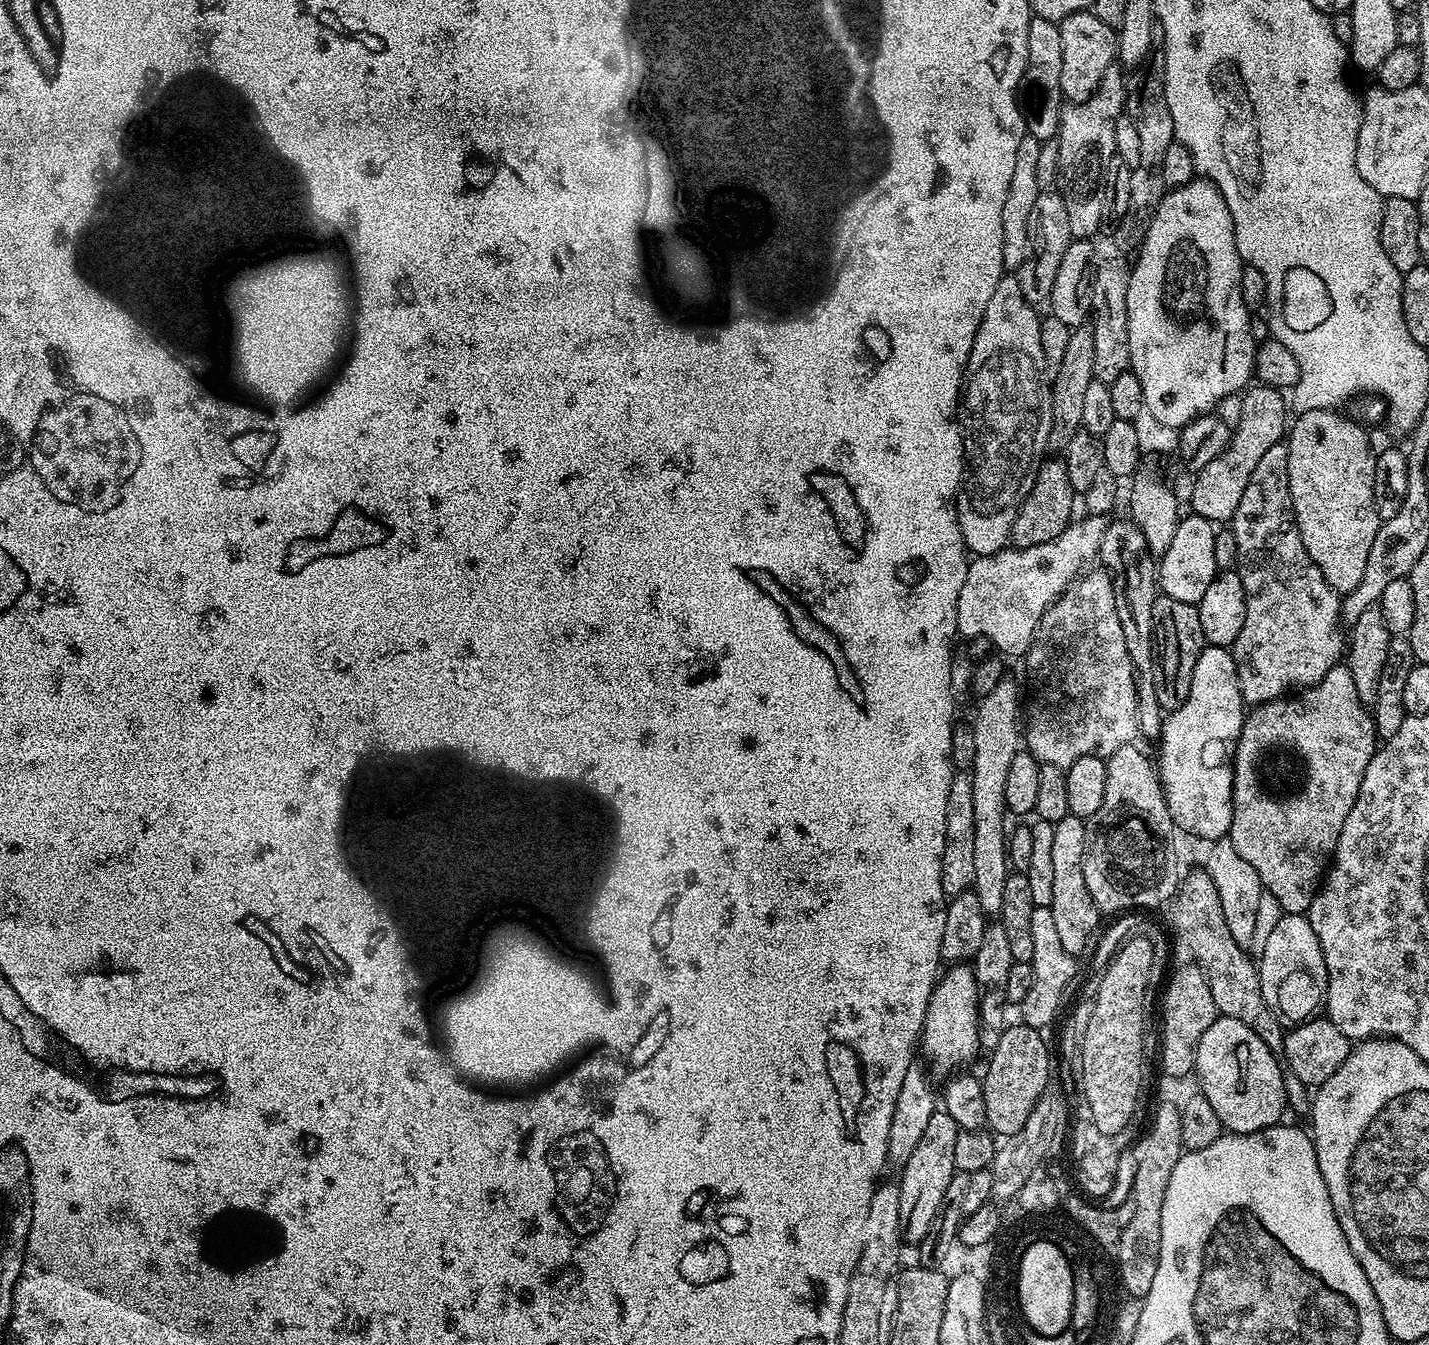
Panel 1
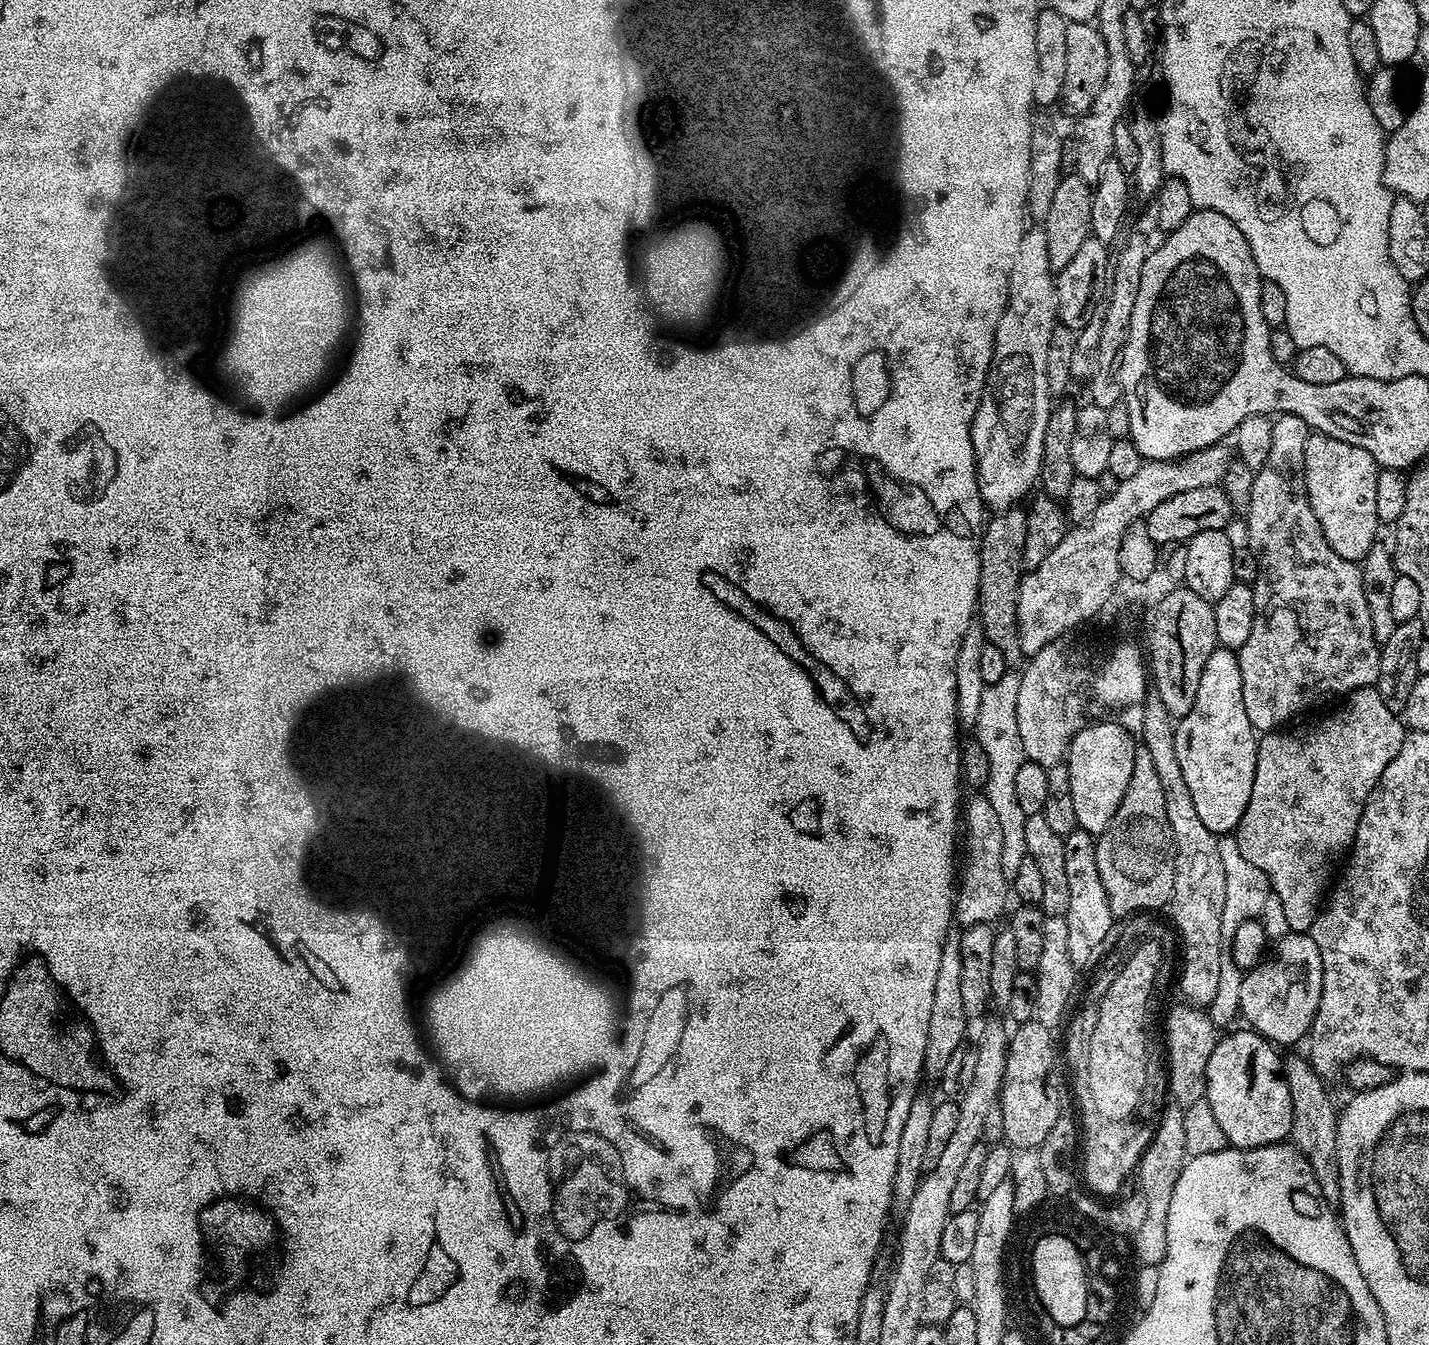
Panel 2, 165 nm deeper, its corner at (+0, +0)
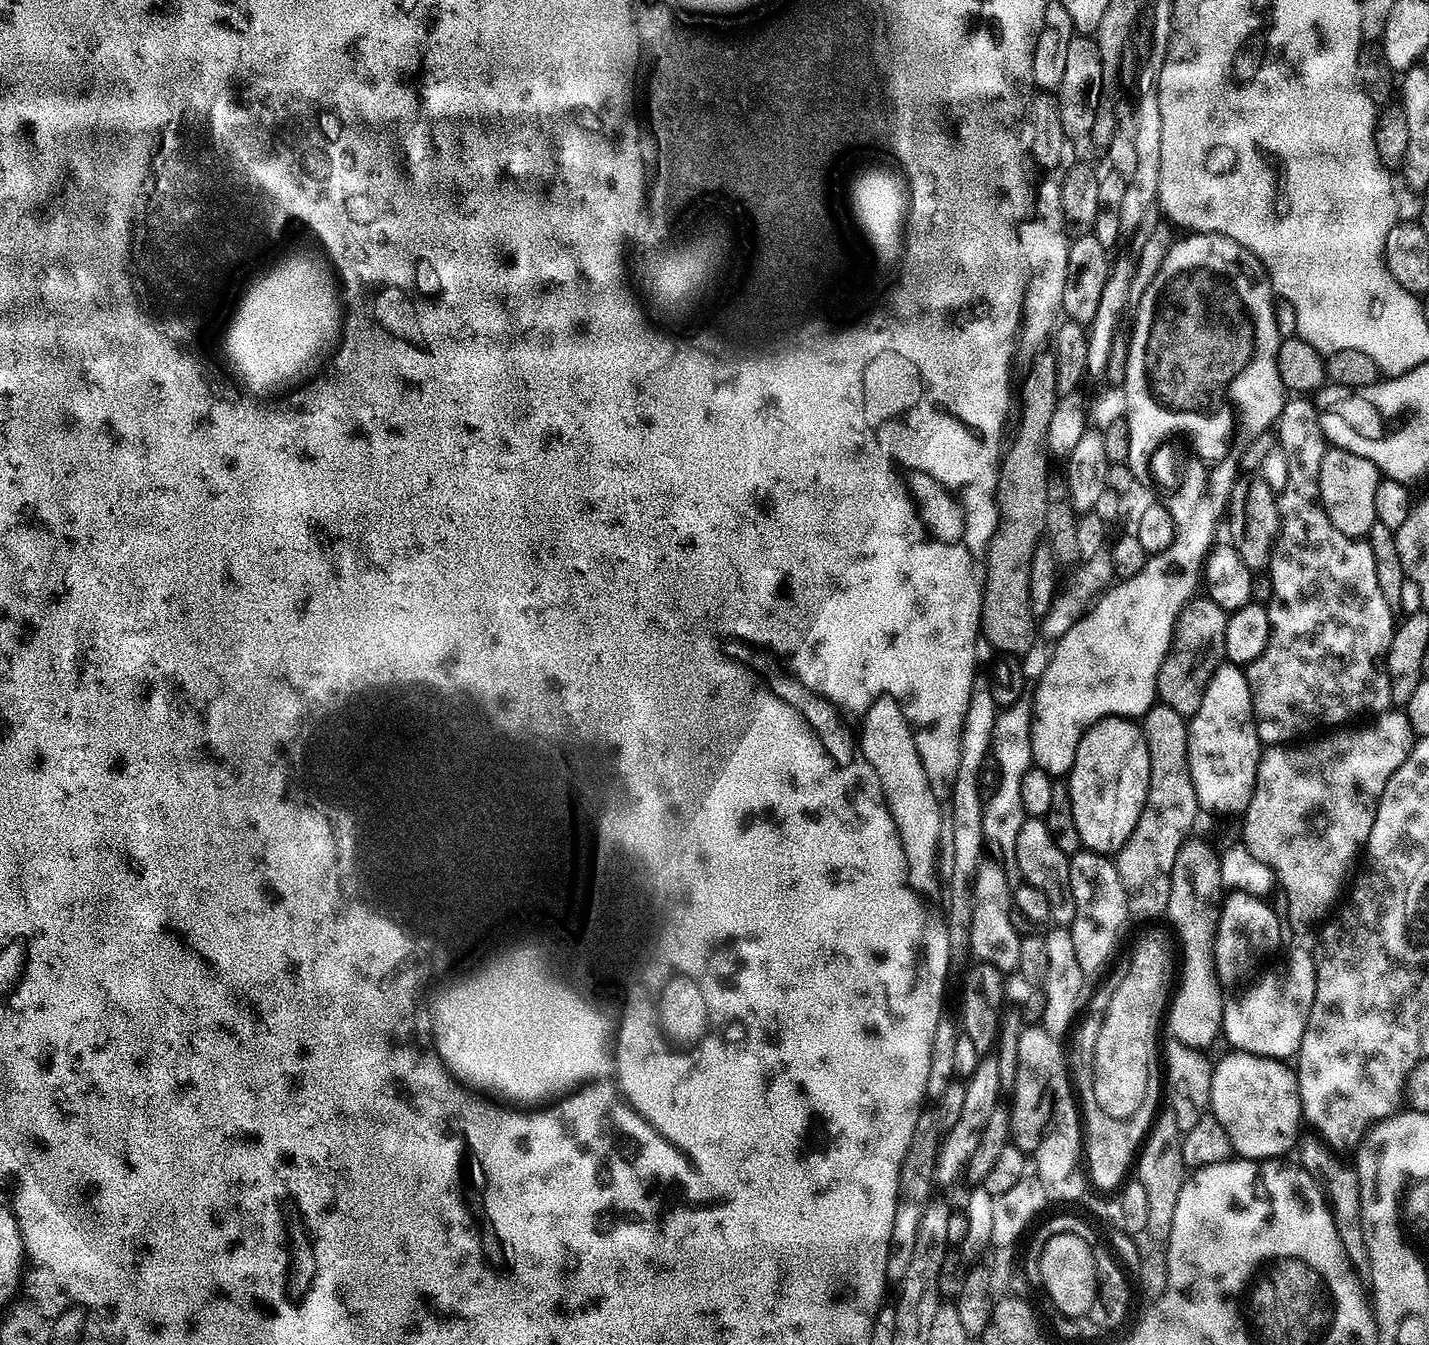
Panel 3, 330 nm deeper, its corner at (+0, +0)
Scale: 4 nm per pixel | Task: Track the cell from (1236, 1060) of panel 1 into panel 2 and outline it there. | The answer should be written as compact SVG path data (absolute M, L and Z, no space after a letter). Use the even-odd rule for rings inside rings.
M1243 1030L1244 1032L1229 1031L1229 1036L1221 1035L1214 1046L1214 1054L1210 1054L1210 1062L1206 1066L1206 1099L1210 1110L1214 1110L1218 1123L1222 1126L1222 1130L1226 1134L1229 1145L1234 1148L1257 1148L1258 1146L1266 1146L1267 1144L1278 1144L1287 1141L1292 1134L1292 1107L1290 1106L1290 1090L1284 1081L1284 1073L1282 1071L1281 1053L1274 1047L1272 1041L1267 1040L1259 1032L1251 1030Z

